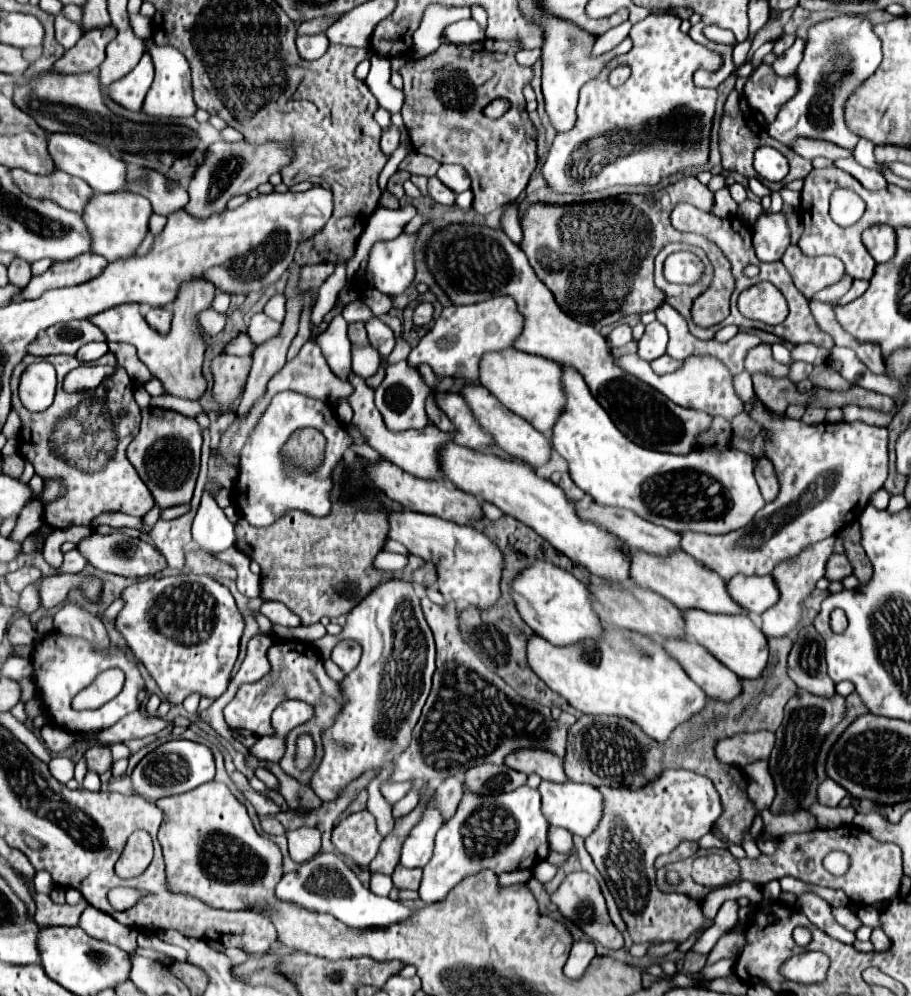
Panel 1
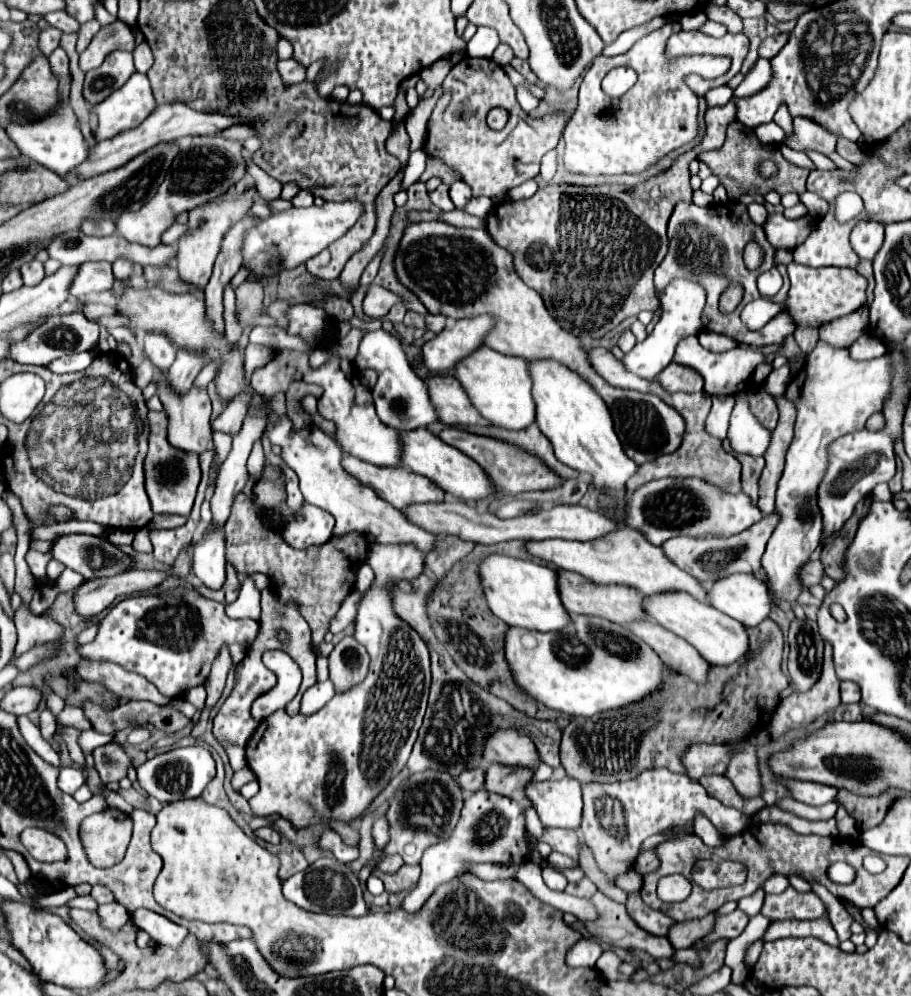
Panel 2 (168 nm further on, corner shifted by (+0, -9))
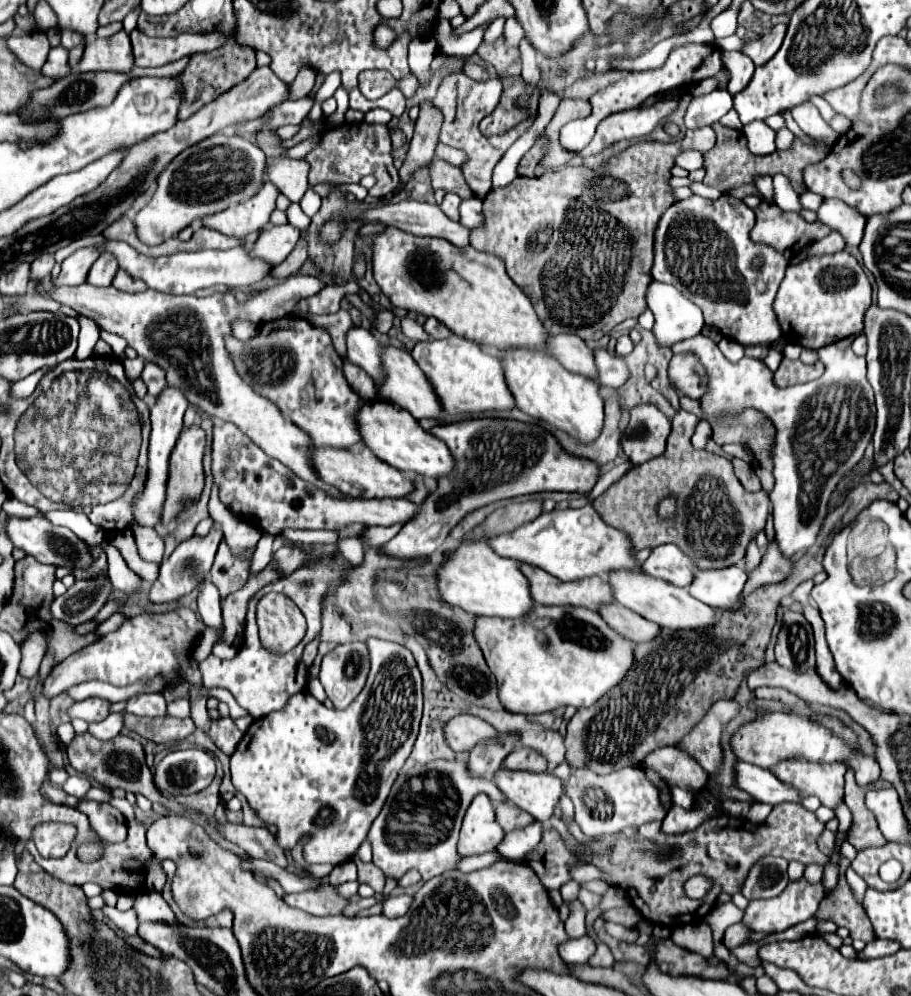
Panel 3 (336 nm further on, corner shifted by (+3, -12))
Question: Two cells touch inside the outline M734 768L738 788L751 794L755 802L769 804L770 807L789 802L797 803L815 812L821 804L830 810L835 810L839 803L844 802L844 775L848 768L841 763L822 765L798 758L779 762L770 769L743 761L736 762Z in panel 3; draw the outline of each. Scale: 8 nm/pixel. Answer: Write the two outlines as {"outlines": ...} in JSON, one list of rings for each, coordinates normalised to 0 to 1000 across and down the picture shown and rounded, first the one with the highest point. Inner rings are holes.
{"outlines":[[[[879,761],[865,762],[845,770],[851,779],[875,791],[880,799],[894,798],[911,813],[926,805],[926,778],[930,773],[923,766],[902,768]]],[[[816,764],[808,765],[808,788],[814,794],[824,797],[829,805],[844,807],[845,810],[855,806],[875,806],[895,815],[901,804],[894,798],[880,799],[879,795],[859,785],[845,772],[836,771]]]]}

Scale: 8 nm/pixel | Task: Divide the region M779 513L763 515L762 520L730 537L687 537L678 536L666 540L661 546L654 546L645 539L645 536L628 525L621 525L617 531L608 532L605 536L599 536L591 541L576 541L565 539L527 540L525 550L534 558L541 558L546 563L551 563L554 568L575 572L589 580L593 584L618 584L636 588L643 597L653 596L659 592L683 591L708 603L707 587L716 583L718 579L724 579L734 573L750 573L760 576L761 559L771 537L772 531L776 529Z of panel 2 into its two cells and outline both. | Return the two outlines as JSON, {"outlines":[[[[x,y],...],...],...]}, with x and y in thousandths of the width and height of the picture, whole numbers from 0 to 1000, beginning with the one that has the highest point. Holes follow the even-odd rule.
{"outlines":[[[[850,513],[845,517],[838,517],[834,524],[827,526],[817,534],[801,539],[740,539],[727,546],[729,558],[738,566],[760,577],[774,590],[780,589],[786,582],[795,581],[795,578],[806,575],[823,575],[834,578],[835,561],[838,561],[839,553],[847,533],[852,531],[854,522],[855,515]]],[[[682,527],[677,533],[667,534],[649,543],[620,541],[578,542],[576,552],[586,560],[605,565],[608,570],[631,574],[651,586],[678,586],[698,590],[706,599],[723,594],[750,593],[777,605],[776,591],[768,587],[751,571],[738,566],[726,548],[718,548],[708,538],[689,527]]]]}

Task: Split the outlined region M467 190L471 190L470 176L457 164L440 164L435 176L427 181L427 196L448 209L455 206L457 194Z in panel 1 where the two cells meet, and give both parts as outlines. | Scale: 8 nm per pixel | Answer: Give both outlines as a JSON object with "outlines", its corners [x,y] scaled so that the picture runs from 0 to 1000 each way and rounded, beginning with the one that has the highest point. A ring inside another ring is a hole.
{"outlines":[[[[483,165],[477,175],[490,188],[504,195],[517,191],[516,177],[509,168],[502,165]]],[[[474,177],[469,182],[469,197],[476,203],[494,210],[499,207],[502,195],[496,190],[493,190],[493,188],[490,188],[481,178]]]]}

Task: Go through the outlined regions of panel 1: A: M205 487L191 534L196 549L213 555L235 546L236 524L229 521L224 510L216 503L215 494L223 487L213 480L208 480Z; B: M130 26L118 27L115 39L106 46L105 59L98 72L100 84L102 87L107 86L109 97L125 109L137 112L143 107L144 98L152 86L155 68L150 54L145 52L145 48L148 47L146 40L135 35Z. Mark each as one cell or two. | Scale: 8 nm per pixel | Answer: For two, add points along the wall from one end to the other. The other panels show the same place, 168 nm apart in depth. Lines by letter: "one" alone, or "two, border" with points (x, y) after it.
A: one
B: two, border (144, 51), (138, 62), (128, 72), (107, 86)

